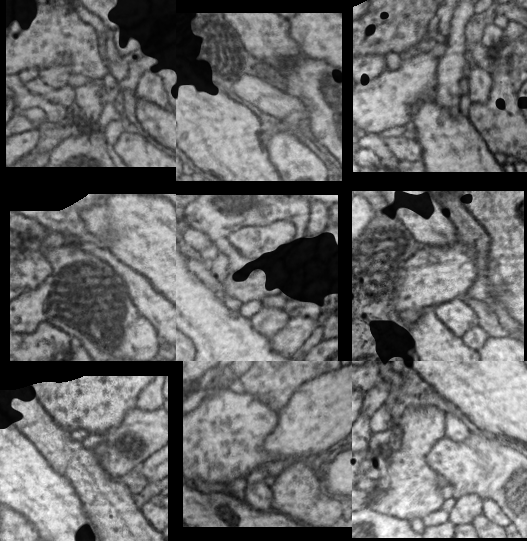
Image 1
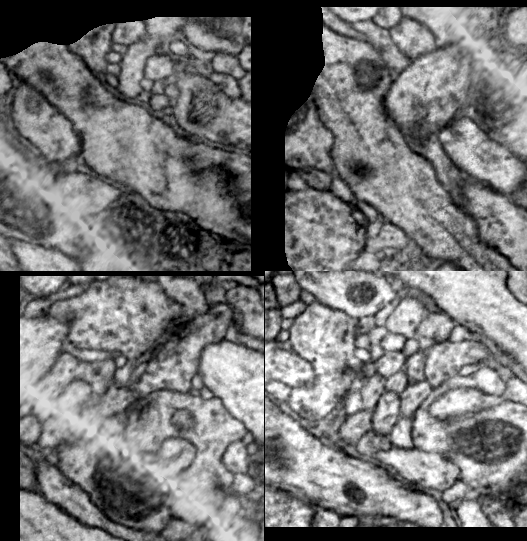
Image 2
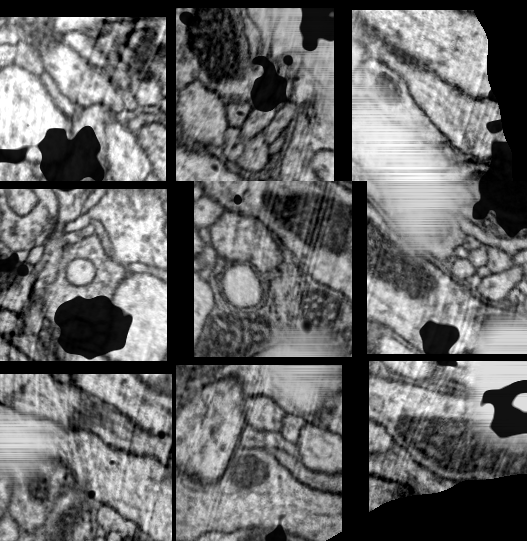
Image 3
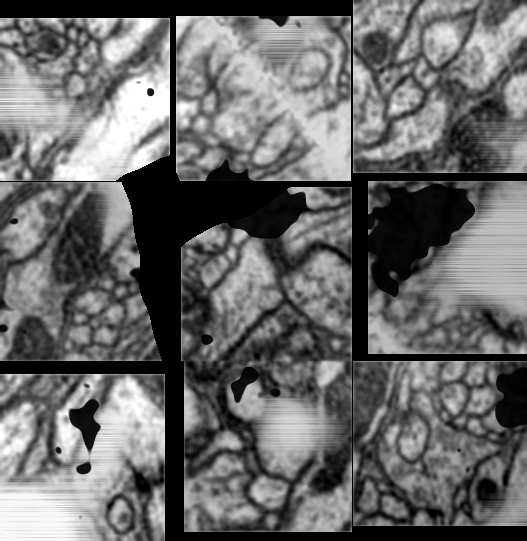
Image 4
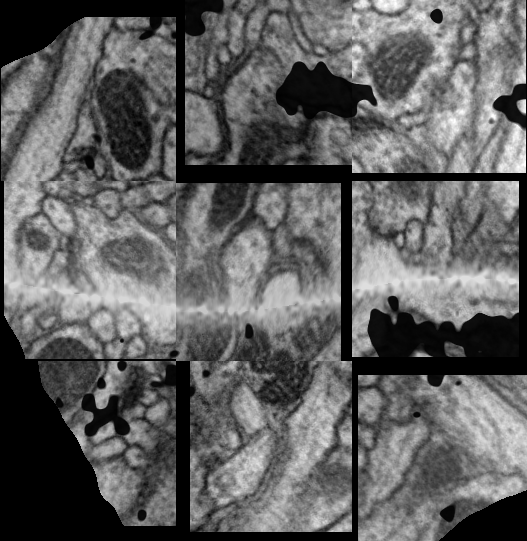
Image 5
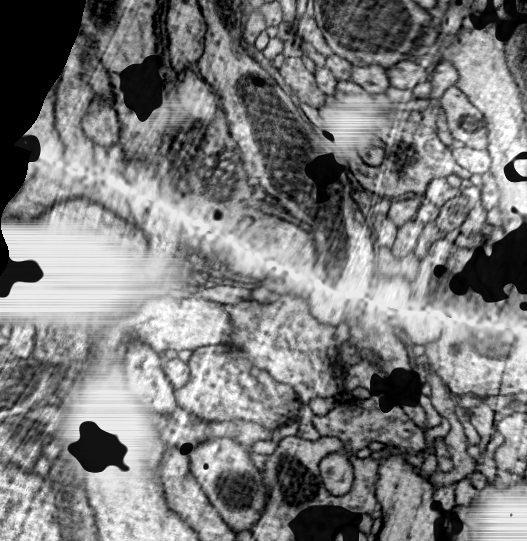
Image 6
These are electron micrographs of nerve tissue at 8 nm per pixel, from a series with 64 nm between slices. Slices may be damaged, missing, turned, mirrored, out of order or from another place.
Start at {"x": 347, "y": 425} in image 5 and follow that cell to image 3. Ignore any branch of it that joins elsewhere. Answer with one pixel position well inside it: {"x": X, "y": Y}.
{"x": 322, "y": 450}

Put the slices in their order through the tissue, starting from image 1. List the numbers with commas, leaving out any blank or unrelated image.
1, 2, 3, 4, 6, 5

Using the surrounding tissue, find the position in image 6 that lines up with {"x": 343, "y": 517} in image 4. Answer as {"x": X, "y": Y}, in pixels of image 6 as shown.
{"x": 368, "y": 268}

